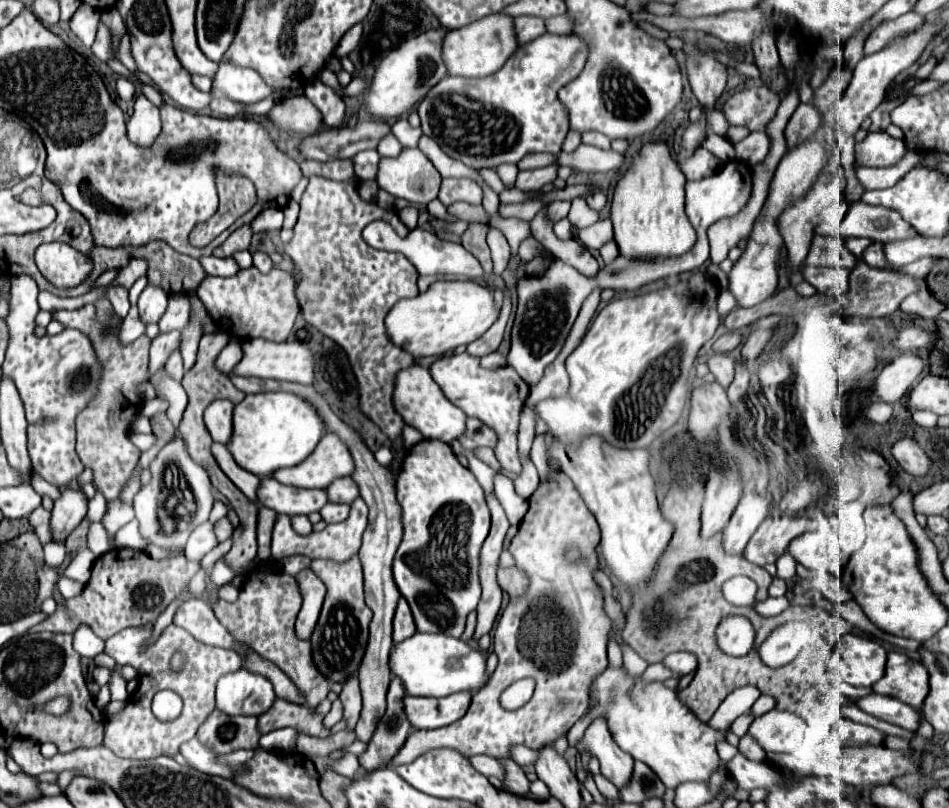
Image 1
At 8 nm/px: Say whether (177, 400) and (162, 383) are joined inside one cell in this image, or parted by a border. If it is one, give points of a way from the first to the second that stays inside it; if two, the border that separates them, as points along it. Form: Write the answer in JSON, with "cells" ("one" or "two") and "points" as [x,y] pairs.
{"cells":"one","points":[[171,392]]}

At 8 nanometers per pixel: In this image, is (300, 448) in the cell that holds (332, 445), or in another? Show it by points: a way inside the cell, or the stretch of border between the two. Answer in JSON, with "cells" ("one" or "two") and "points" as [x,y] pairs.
{"cells":"two","points":[[293,467],[310,458],[311,453],[315,451],[318,444],[322,442],[322,438],[328,432]]}

